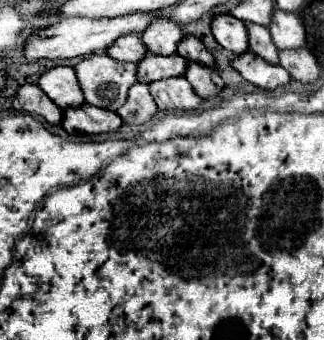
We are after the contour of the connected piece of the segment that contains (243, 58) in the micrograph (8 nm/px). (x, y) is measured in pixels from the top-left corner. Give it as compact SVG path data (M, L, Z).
M244 52L238 58L230 60L230 66L248 82L252 82L258 88L264 90L274 90L278 86L288 84L290 76L286 74L286 70L282 66L270 64L266 60L262 60L260 56L256 56L254 52Z

